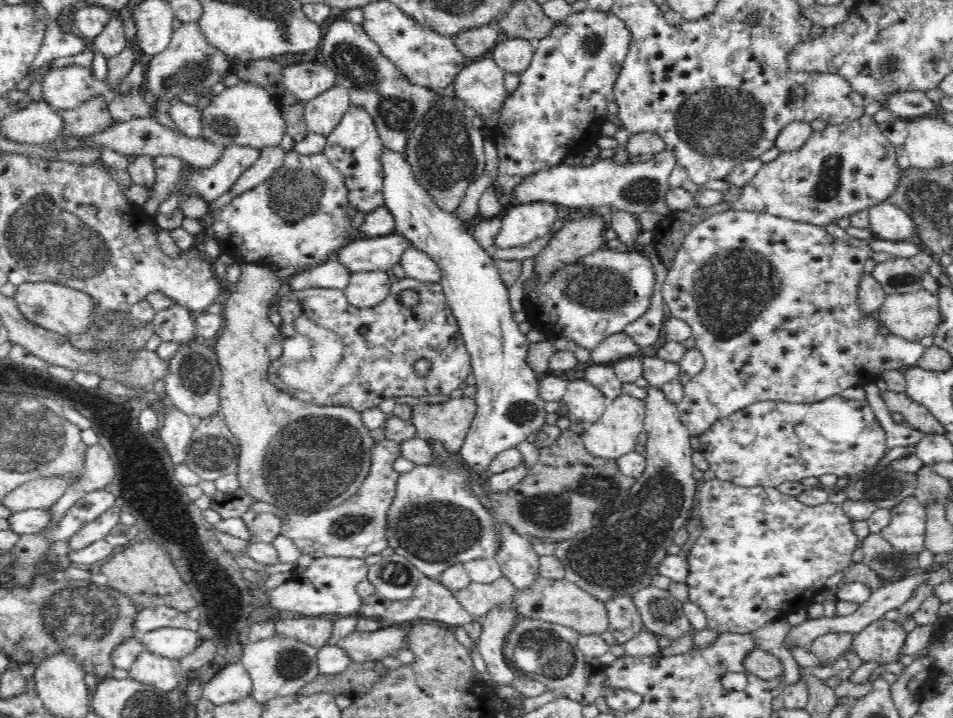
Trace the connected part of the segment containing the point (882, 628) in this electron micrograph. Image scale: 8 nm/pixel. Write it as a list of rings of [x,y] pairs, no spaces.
[[[883,618],[855,635],[849,650],[856,652],[864,663],[876,661],[880,665],[890,664],[902,656],[906,639],[907,633],[901,625]]]

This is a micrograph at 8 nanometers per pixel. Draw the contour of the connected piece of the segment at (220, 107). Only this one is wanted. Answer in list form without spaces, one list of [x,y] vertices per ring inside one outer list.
[[[245,82],[227,87],[200,111],[203,121],[203,134],[206,140],[216,146],[240,145],[252,148],[278,146],[287,133],[284,110],[278,106],[273,96],[257,84]]]

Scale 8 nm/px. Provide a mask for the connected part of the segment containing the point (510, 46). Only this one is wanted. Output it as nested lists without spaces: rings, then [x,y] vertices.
[[[502,36],[489,56],[506,73],[521,74],[530,67],[533,55],[528,40]]]

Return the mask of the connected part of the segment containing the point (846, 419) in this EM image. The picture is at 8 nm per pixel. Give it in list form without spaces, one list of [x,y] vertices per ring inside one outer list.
[[[834,395],[813,403],[765,400],[749,404],[707,428],[699,436],[699,450],[710,464],[709,470],[714,472],[716,479],[747,488],[777,488],[785,482],[801,482],[810,477],[819,479],[827,474],[856,480],[871,466],[878,464],[888,452],[886,439],[885,430],[866,399],[857,401]]]

